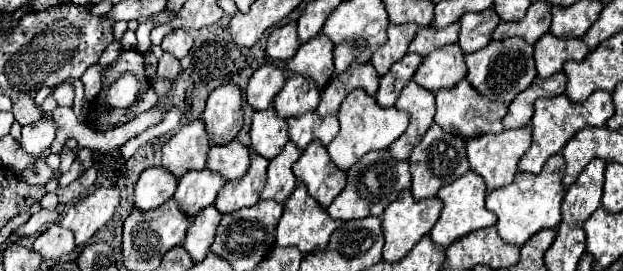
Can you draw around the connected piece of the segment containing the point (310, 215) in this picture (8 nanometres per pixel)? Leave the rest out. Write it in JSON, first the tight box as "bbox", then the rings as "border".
{"bbox":[277,184,341,254],"border":[[[299,184],[295,192],[289,196],[289,200],[285,202],[283,216],[277,224],[277,244],[279,246],[297,246],[303,254],[309,254],[313,250],[323,250],[329,242],[329,236],[339,226],[341,226],[341,220],[333,220],[327,214],[327,210],[313,196],[309,196],[307,188]]]}

